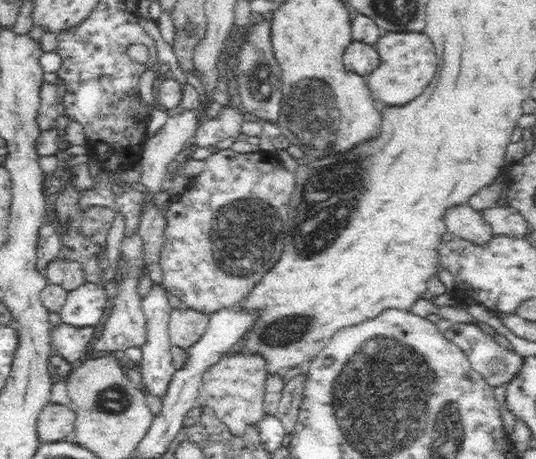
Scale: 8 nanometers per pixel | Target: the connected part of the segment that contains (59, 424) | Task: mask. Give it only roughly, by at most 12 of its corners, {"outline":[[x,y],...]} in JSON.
{"outline":[[50,403],[39,417],[41,443],[65,442],[74,431],[75,412]]}

